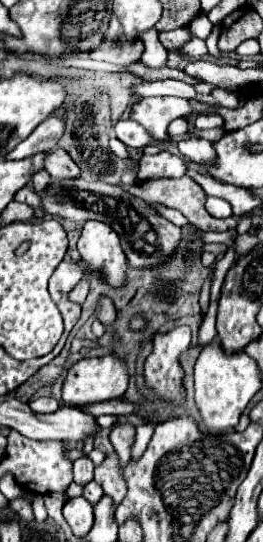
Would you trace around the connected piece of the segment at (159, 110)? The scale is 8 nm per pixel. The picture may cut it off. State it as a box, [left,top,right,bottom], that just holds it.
[131,97,193,143]

